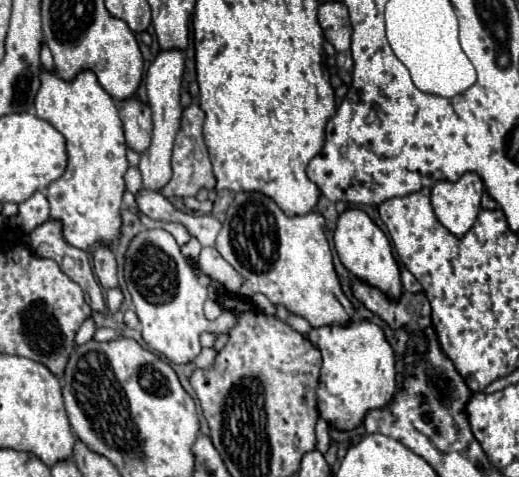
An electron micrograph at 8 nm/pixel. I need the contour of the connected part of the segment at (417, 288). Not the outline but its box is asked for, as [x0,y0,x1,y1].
[399,264,423,292]

